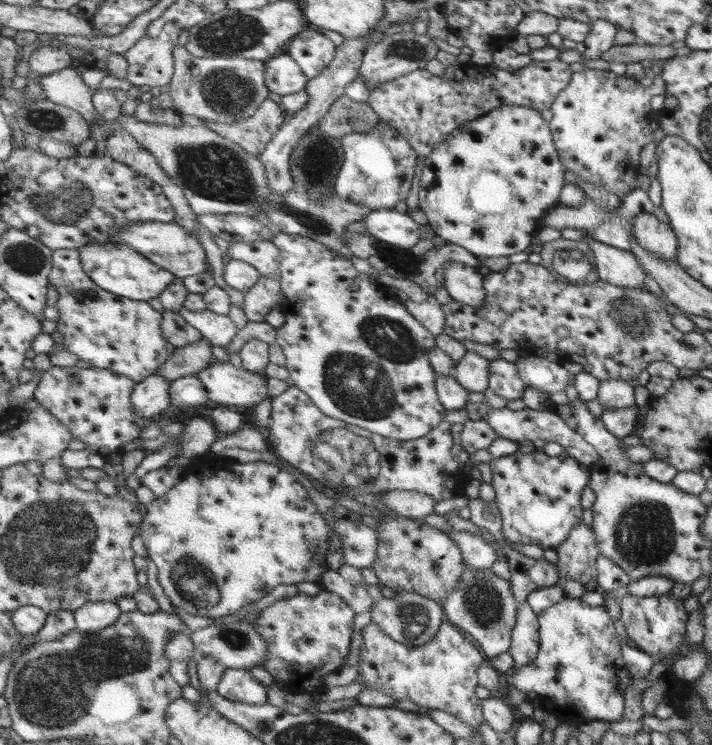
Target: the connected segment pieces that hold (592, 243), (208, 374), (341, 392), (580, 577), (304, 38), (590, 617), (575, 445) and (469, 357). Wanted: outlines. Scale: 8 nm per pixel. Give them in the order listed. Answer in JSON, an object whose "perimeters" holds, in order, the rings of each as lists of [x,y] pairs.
{"perimeters":[[[[585,230],[580,241],[584,241],[594,253],[593,266],[599,280],[619,288],[646,289],[645,271],[629,250],[598,242],[591,236],[590,230]]],[[[213,362],[199,377],[205,382],[212,401],[239,409],[256,407],[270,396],[268,378],[230,362]]],[[[284,231],[278,233],[273,240],[282,251],[282,290],[286,301],[288,301],[293,310],[292,317],[289,318],[288,325],[284,325],[280,329],[278,335],[278,342],[284,348],[286,356],[288,357],[287,368],[290,370],[290,377],[294,380],[306,394],[312,397],[312,400],[332,418],[338,418],[348,422],[348,424],[356,424],[362,426],[366,430],[384,434],[388,438],[400,440],[416,440],[424,436],[428,436],[435,428],[441,426],[447,419],[449,410],[441,401],[441,396],[437,387],[437,370],[434,368],[431,361],[430,354],[438,346],[436,337],[406,306],[404,303],[398,302],[398,293],[388,296],[388,292],[392,292],[392,288],[380,286],[376,280],[372,280],[367,273],[362,273],[350,257],[346,257],[342,253],[330,248],[327,244],[316,239],[308,238],[307,236],[290,234]]],[[[580,524],[569,532],[569,539],[556,548],[559,578],[593,586],[597,578],[596,559],[600,555],[591,526]]],[[[310,26],[289,44],[288,54],[302,66],[312,81],[334,64],[338,48],[328,36]]],[[[565,596],[560,602],[547,608],[538,617],[532,617],[538,622],[539,651],[532,663],[524,668],[512,670],[506,674],[507,680],[512,681],[524,692],[536,692],[539,696],[550,698],[556,704],[556,712],[566,712],[569,720],[576,722],[586,721],[620,721],[625,709],[625,692],[631,685],[631,676],[628,672],[620,642],[614,627],[614,620],[602,606],[590,606],[579,599]]],[[[508,407],[502,409],[493,409],[485,417],[488,422],[499,432],[501,437],[522,442],[522,440],[545,440],[545,442],[558,442],[566,451],[569,457],[574,457],[574,460],[582,461],[582,464],[592,466],[598,460],[598,452],[589,443],[584,440],[581,434],[578,434],[574,429],[566,424],[555,410],[532,410],[525,408],[521,411],[511,410]]],[[[468,351],[465,358],[455,367],[453,375],[471,392],[486,392],[491,388],[491,360]]]]}

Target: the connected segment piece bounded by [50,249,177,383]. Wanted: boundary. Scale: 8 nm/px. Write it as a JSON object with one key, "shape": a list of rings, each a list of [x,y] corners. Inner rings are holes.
{"shape":[[[55,250],[54,258],[50,281],[59,293],[56,306],[60,317],[56,320],[56,330],[63,335],[63,346],[93,368],[113,370],[138,383],[158,373],[177,351],[163,329],[165,314],[146,300],[120,296],[98,286],[86,272],[80,250]],[[76,292],[80,292],[80,298]]]}

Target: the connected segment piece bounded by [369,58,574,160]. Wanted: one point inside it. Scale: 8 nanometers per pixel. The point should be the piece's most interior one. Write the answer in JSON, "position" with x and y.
{"position":[427,109]}

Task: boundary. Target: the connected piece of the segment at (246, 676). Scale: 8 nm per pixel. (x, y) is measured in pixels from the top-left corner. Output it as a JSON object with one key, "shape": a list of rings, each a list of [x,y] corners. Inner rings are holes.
{"shape":[[[229,668],[217,691],[234,702],[266,704],[268,689],[269,687],[254,678],[248,669]]]}

